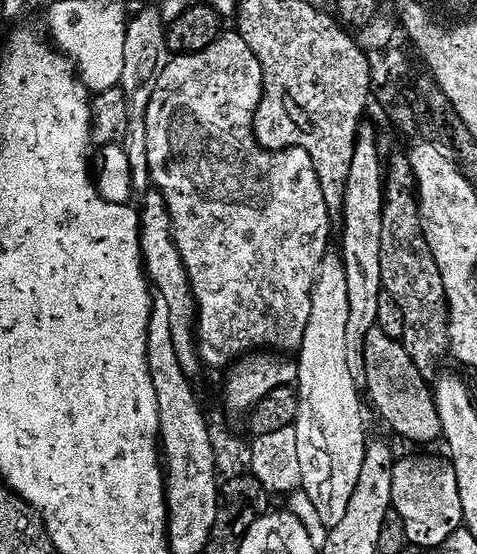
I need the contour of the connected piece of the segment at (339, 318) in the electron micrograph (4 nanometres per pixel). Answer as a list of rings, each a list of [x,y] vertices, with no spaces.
[[[328,252],[319,264],[317,279],[313,282],[310,298],[310,316],[307,330],[303,332],[303,344],[296,355],[297,381],[295,389],[299,399],[297,404],[297,429],[299,468],[301,469],[300,489],[305,490],[323,524],[329,528],[339,524],[347,513],[347,504],[355,496],[355,484],[359,484],[359,472],[363,472],[365,459],[365,414],[361,411],[362,391],[357,390],[347,368],[346,331],[348,318],[347,275],[340,253]]]

